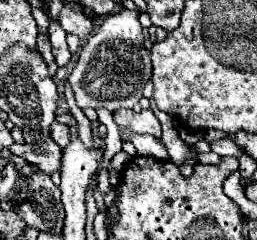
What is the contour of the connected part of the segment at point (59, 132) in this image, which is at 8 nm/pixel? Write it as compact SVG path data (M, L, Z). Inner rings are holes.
M52 123L52 139L60 145L60 147L66 147L68 141L70 141L70 133L68 133L68 127L62 125L62 123Z

